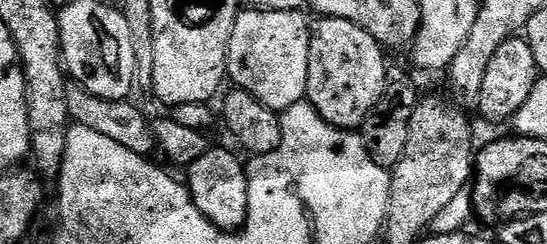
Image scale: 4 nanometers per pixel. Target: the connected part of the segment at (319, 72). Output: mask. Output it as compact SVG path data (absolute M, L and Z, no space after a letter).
M318 17L316 21L309 35L307 101L327 124L356 131L385 95L385 84L391 77L385 67L386 51L371 32L351 20Z

